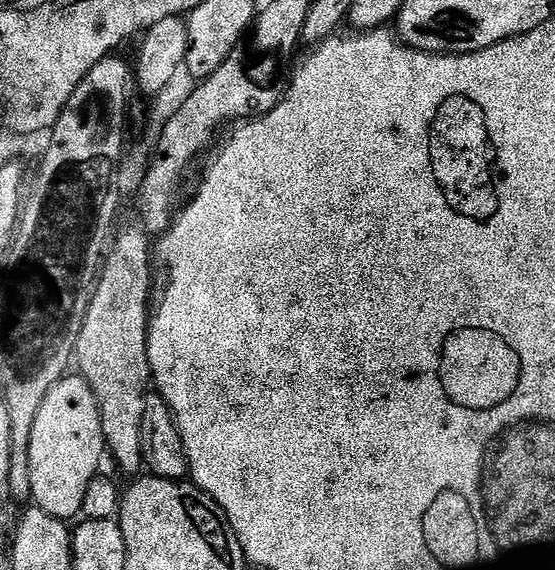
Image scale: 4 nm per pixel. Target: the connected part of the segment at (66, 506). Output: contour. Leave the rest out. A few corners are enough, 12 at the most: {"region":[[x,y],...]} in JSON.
{"region":[[80,375],[62,377],[31,427],[36,508],[81,513],[106,453]]}

